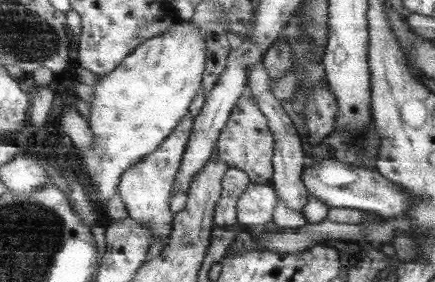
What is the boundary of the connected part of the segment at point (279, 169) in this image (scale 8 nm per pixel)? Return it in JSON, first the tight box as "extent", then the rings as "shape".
{"extent":[249,64,308,212],"shape":[[[255,64],[249,68],[249,90],[258,106],[261,108],[263,115],[267,117],[269,126],[271,126],[271,132],[275,137],[274,148],[274,181],[273,186],[277,190],[278,196],[288,204],[290,209],[294,211],[303,212],[303,208],[306,207],[308,199],[308,190],[303,182],[303,172],[307,167],[306,164],[306,152],[305,143],[299,137],[299,132],[291,120],[291,116],[285,112],[285,108],[281,106],[281,101],[271,92],[271,76],[269,72],[265,70],[263,64]]]}

